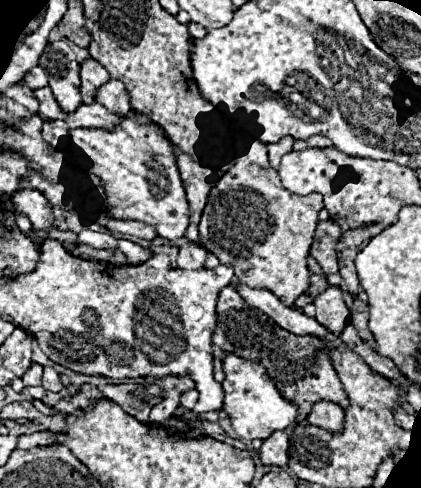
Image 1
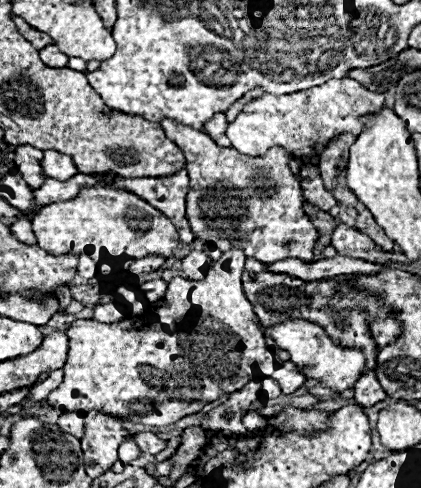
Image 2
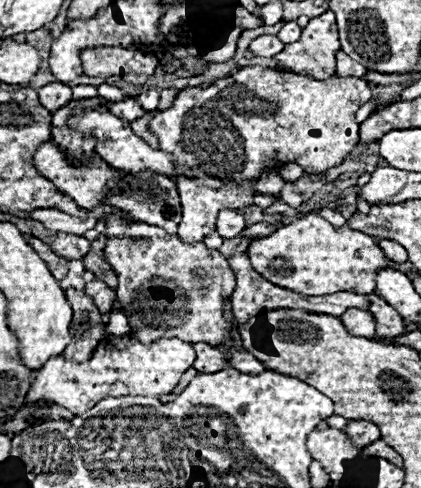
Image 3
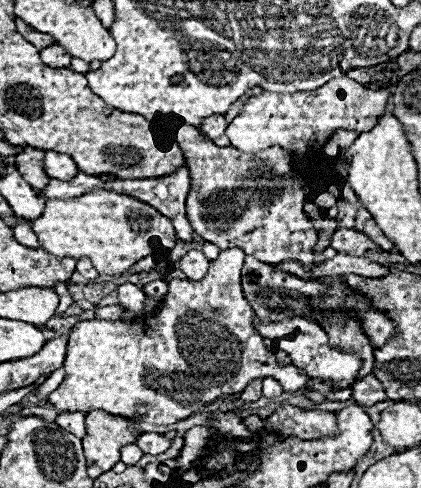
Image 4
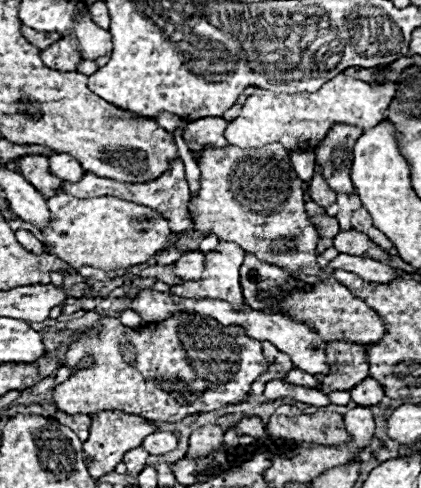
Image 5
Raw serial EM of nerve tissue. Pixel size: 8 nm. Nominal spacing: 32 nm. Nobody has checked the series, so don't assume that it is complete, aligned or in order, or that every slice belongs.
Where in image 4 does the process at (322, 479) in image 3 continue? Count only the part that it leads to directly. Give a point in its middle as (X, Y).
(103, 7)

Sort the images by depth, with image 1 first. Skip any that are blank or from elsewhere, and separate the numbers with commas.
1, 2, 4, 3, 5

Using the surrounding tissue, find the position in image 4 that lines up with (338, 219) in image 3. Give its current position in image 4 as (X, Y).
(83, 270)

